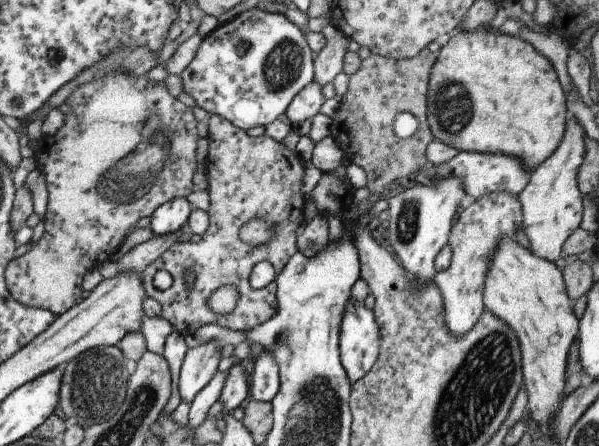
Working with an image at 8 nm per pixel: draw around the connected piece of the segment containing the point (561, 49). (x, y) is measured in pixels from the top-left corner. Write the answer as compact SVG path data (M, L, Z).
M522 26L517 36L532 44L540 54L550 60L555 66L561 89L567 94L572 85L572 78L567 71L568 46L565 39L560 34L533 32L527 26Z

